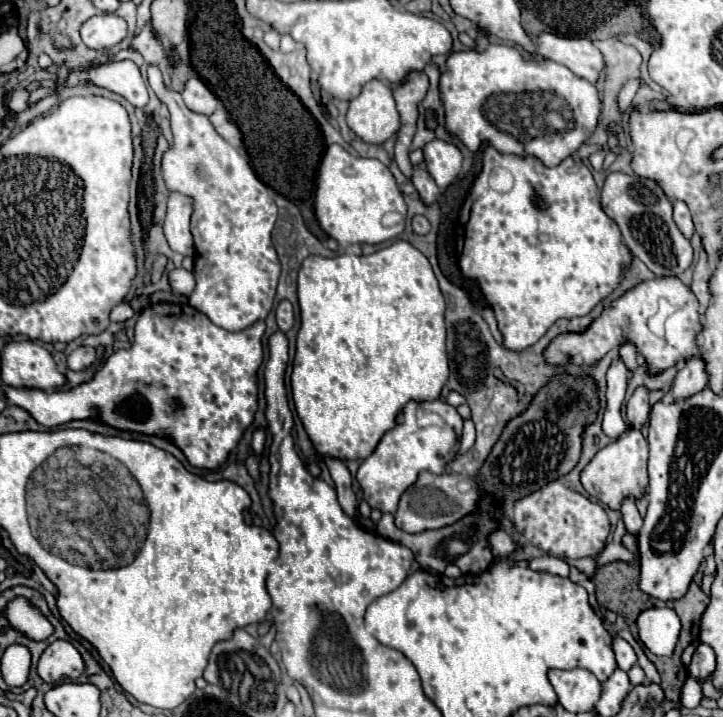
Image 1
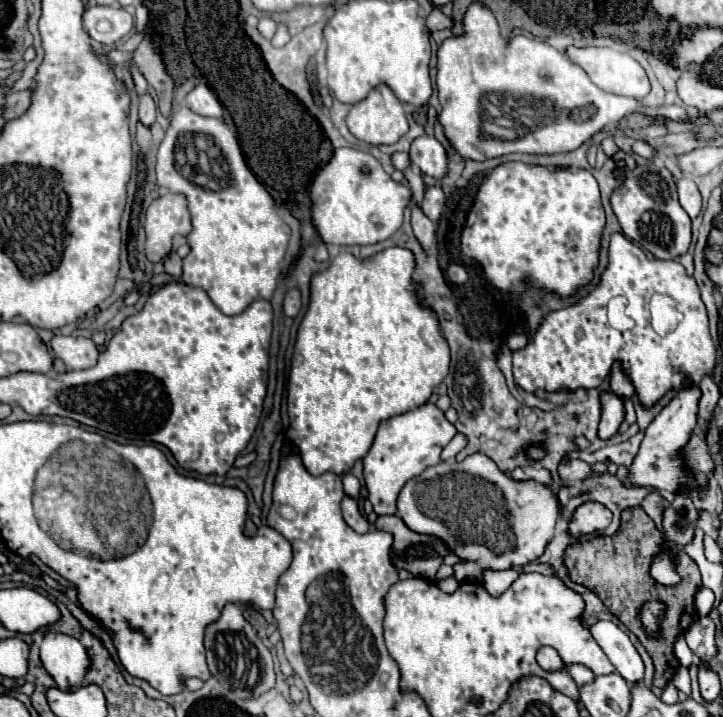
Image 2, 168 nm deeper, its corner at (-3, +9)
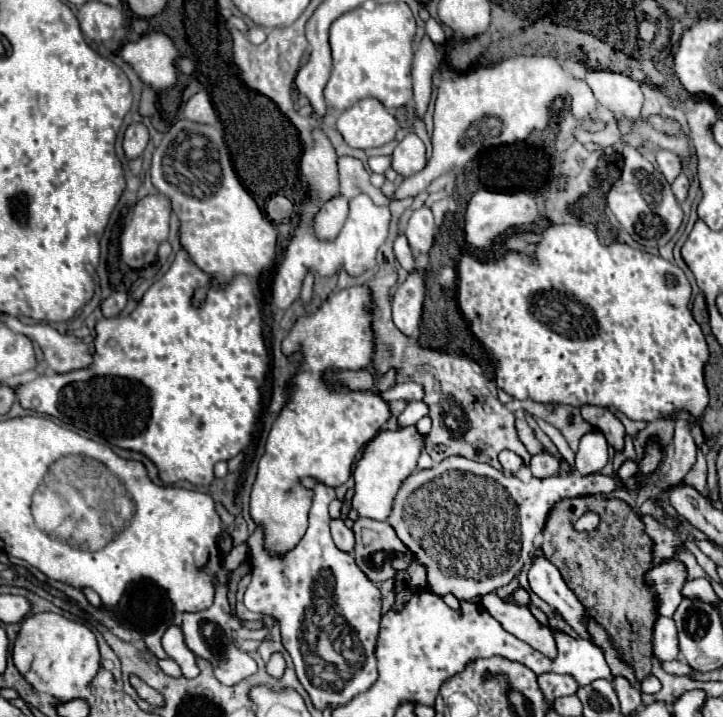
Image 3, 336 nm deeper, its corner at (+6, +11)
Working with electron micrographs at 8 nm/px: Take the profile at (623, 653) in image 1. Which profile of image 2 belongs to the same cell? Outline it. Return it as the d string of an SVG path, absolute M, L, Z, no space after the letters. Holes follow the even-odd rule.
M598 621L590 627L590 631L626 681L640 681L644 677L644 663L622 629L618 629L612 621Z

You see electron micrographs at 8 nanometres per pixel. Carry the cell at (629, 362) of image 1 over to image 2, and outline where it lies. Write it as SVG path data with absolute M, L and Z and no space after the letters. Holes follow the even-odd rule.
M616 361L616 363L612 365L612 381L610 381L610 389L616 391L616 395L620 395L622 399L634 395L634 385L632 385L630 377L624 373L620 361Z

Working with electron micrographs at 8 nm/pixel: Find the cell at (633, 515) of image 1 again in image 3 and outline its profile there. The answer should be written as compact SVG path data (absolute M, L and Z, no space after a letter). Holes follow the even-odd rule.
M599 431L587 433L581 439L579 449L575 453L575 471L579 475L599 473L607 463L607 447L609 445L607 445L603 433L599 433Z

